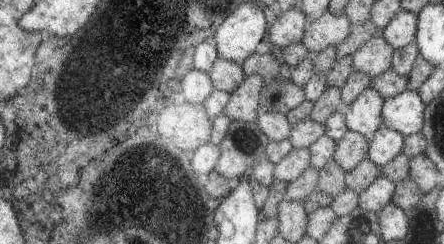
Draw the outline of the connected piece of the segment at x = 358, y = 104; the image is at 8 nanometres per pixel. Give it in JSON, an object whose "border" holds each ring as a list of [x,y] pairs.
{"border":[[[370,86],[361,91],[352,103],[343,108],[345,128],[361,133],[370,140],[381,126],[381,107],[384,100]]]}

